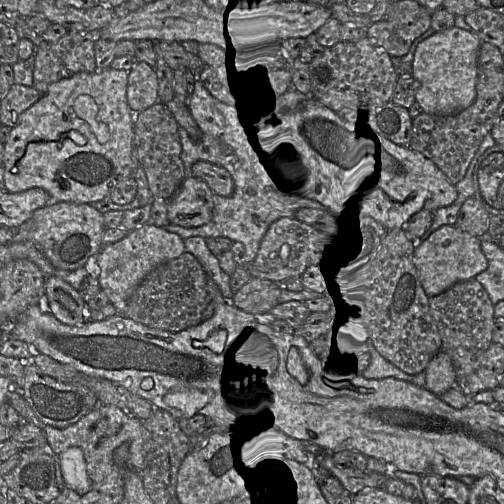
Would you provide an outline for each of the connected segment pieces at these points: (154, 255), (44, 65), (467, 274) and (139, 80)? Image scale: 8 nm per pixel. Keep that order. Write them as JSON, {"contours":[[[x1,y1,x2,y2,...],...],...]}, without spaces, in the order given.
{"contours":[[[149,222,129,231,121,240,103,245,96,254,95,275,109,303,115,307,117,314,121,314,131,295,153,269,180,257,184,252,184,240,178,234]],[[68,31,55,42,42,40,35,46,35,62,33,71,33,87,44,94,51,83,68,78,79,72,94,72,97,70,94,45,96,32]],[[444,225,428,238,417,241,413,263,428,297,441,294,458,282,474,279,476,275,487,269,488,261,481,249,480,239,455,226]],[[136,62,129,71,127,101,134,113,159,102,157,74,146,62]]]}

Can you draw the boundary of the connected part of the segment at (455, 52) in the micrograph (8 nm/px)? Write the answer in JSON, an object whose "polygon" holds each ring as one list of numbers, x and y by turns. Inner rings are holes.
{"polygon":[[454,26,446,31,436,32,417,46,412,70,416,81,415,99,423,112,448,116,457,114,473,104,476,99,481,43,475,32]]}

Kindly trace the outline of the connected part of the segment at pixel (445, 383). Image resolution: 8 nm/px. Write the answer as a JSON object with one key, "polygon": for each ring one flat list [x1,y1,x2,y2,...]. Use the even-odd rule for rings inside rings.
{"polygon":[[446,351,437,352,424,372,424,387,436,396,441,396,449,389,457,386,454,366]]}

